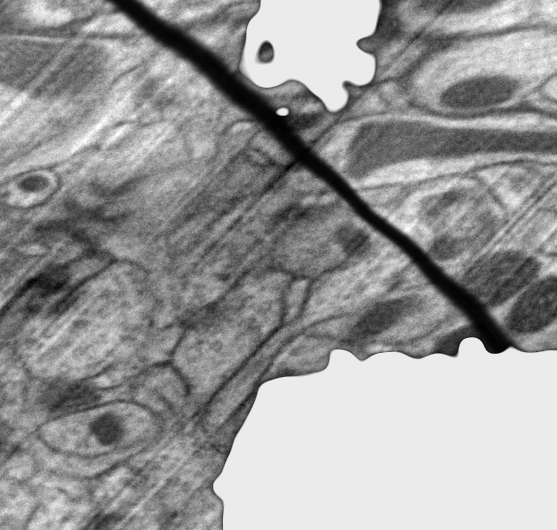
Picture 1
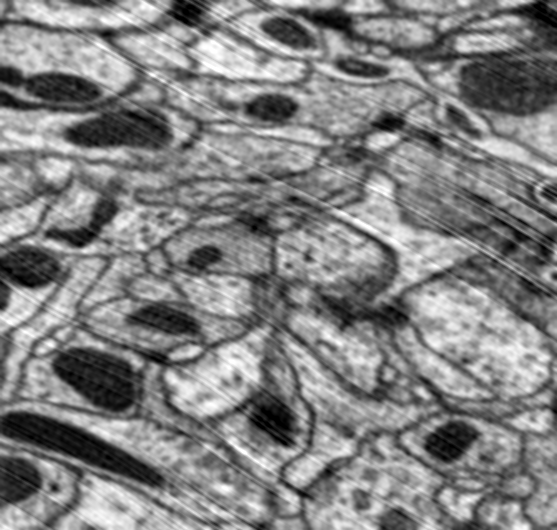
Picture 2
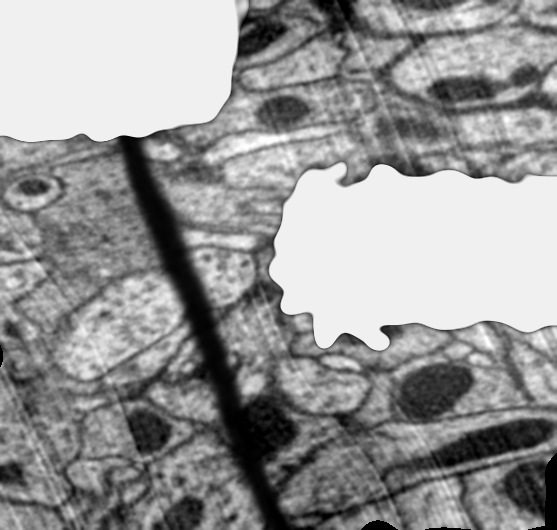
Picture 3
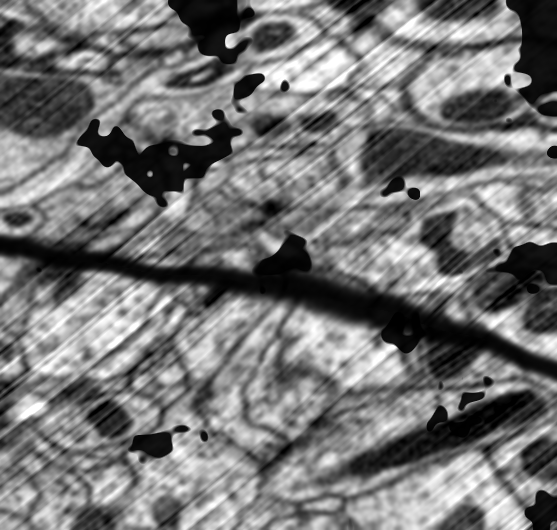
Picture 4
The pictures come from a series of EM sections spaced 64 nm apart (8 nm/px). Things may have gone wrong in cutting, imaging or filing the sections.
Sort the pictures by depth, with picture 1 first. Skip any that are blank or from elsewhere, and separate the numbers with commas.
1, 4, 2, 3

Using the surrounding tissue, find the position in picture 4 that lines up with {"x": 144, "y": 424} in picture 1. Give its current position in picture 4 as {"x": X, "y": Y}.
{"x": 143, "y": 414}

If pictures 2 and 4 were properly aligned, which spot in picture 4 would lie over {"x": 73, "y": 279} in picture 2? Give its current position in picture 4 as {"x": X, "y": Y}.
{"x": 464, "y": 305}

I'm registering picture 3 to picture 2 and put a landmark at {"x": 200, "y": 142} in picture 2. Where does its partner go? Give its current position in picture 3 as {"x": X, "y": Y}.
{"x": 335, "y": 144}

